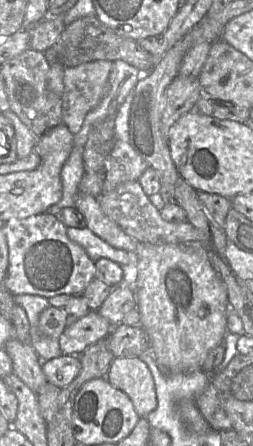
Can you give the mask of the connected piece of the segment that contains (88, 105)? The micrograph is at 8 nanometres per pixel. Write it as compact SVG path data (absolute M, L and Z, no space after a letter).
M97 60L65 68L62 95L63 123L73 135L81 130L86 115L108 92L112 62Z

